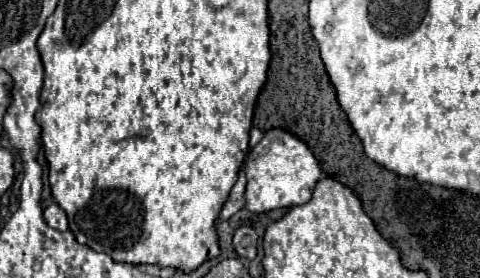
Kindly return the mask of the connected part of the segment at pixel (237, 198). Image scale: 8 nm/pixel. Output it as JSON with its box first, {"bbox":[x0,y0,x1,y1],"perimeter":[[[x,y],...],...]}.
{"bbox":[220,168,246,220],"perimeter":[[[244,168],[238,172],[238,180],[226,200],[226,204],[222,206],[222,212],[220,212],[220,220],[228,220],[232,214],[236,214],[240,208],[244,208],[246,200],[244,200],[244,190],[246,190],[246,174],[244,174]]]}

